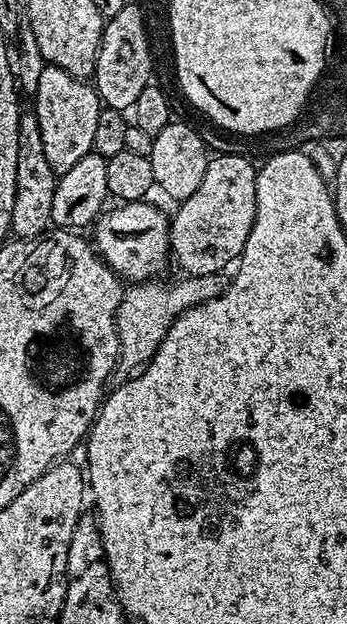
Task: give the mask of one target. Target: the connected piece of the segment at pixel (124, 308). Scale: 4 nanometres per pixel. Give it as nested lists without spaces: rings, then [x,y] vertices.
[[[216,272],[206,276],[181,278],[185,280],[177,280],[174,284],[164,284],[164,279],[154,278],[126,287],[125,297],[121,299],[117,311],[117,337],[121,340],[121,354],[113,369],[112,383],[124,384],[138,369],[148,364],[179,314],[191,310],[191,306],[199,306],[211,298],[222,296],[227,283],[226,277],[223,277],[221,272]]]

